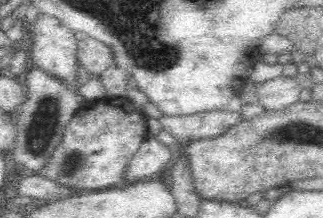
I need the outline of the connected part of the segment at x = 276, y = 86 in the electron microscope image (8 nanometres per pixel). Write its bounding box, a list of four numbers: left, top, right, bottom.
[253,77,302,110]

